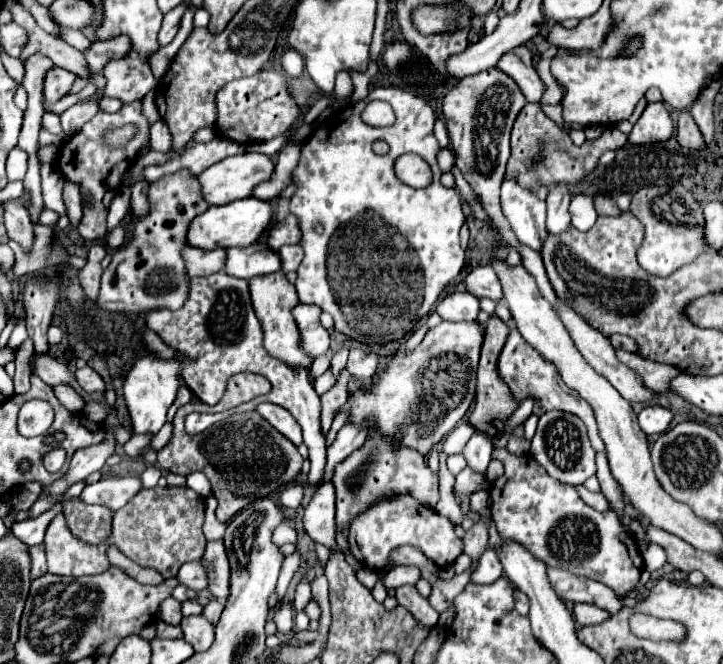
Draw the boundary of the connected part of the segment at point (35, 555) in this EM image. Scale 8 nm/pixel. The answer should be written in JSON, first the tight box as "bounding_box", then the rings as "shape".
{"bounding_box":[30,544,48,578],"shape":[[[44,544],[32,546],[30,548],[30,556],[32,556],[32,578],[38,578],[46,572],[48,564],[46,564],[46,548]]]}

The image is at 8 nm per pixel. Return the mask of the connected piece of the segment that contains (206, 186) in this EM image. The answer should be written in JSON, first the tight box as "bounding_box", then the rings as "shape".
{"bounding_box":[198,152,274,204],"shape":[[[246,152],[246,154],[224,158],[222,162],[204,170],[198,178],[202,182],[202,194],[204,194],[206,202],[210,202],[210,204],[230,204],[230,202],[236,202],[236,200],[242,200],[242,198],[250,198],[252,190],[260,182],[268,182],[272,174],[274,174],[274,162],[272,162],[270,156],[256,154],[256,152]]]}

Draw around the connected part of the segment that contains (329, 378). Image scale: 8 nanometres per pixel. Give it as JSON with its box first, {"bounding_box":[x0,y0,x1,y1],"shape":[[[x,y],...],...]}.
{"bounding_box":[314,370,335,396],"shape":[[[327,370],[324,374],[319,376],[315,383],[314,389],[316,393],[321,396],[325,392],[327,392],[332,386],[334,386],[335,380],[329,370]]]}

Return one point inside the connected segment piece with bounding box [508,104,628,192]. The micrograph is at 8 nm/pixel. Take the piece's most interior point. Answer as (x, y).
(559, 160)

